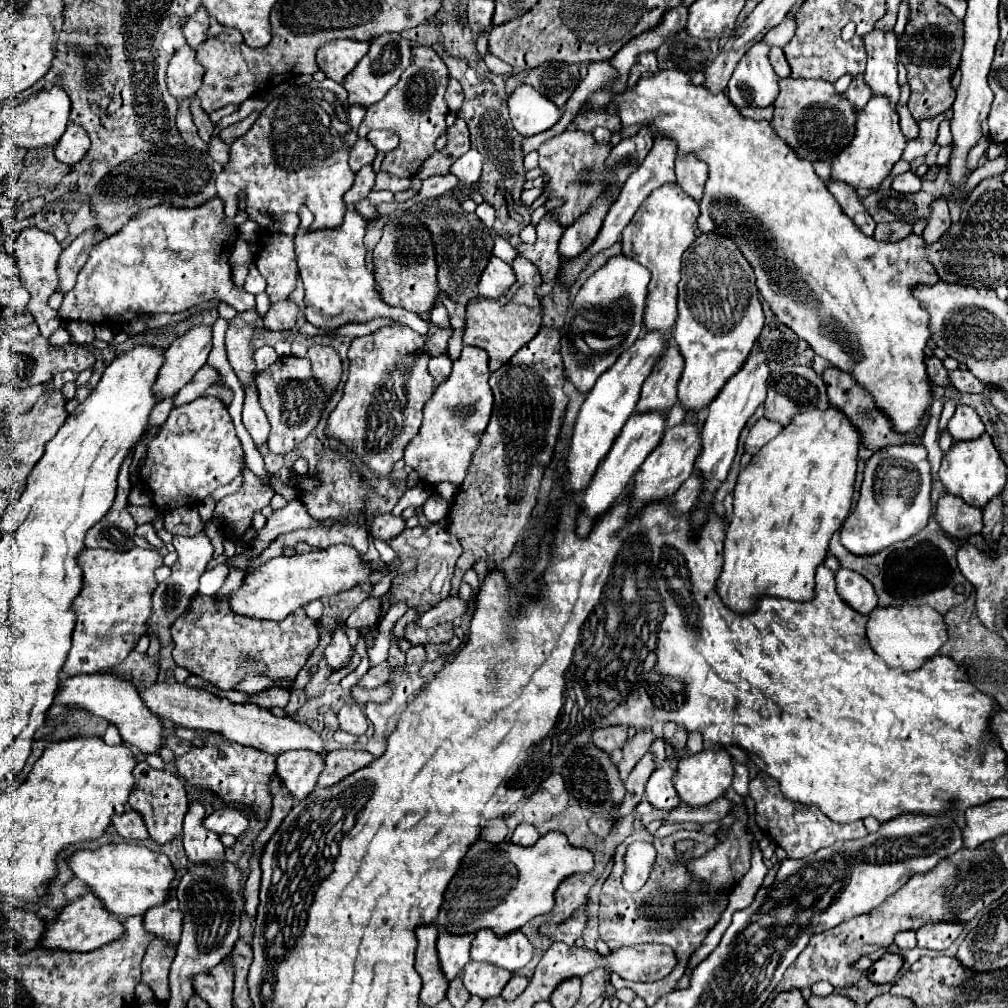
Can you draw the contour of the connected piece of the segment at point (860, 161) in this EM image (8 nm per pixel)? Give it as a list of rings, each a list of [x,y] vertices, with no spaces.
[[[875,96],[867,102],[867,106],[857,114],[855,122],[855,136],[835,160],[831,160],[831,180],[845,182],[847,186],[853,188],[869,188],[877,190],[881,182],[889,176],[891,168],[895,162],[901,158],[903,148],[905,148],[905,136],[901,134],[899,128],[899,116],[897,112],[889,106],[885,96]]]

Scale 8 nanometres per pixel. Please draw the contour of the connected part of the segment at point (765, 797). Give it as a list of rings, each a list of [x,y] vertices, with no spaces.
[[[759,772],[755,780],[749,782],[749,796],[755,800],[755,818],[759,828],[763,830],[763,834],[771,836],[777,846],[787,852],[789,858],[805,858],[809,854],[815,854],[823,846],[831,846],[837,840],[855,840],[867,834],[861,820],[853,824],[835,824],[823,812],[819,812],[819,808],[787,800],[779,790],[779,784],[765,772]]]

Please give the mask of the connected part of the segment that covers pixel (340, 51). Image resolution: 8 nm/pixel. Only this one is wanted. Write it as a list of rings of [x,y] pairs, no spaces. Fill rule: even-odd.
[[[335,40],[323,44],[317,52],[319,68],[327,74],[327,78],[343,84],[345,76],[355,68],[355,64],[367,54],[369,42],[355,42],[355,40]]]

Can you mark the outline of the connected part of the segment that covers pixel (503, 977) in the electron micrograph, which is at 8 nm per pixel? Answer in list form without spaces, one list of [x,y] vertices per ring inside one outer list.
[[[471,960],[463,968],[461,980],[471,994],[487,1000],[487,998],[499,996],[501,990],[505,988],[505,984],[511,980],[511,976],[513,976],[511,972],[495,968],[493,964],[483,964],[483,962]]]

